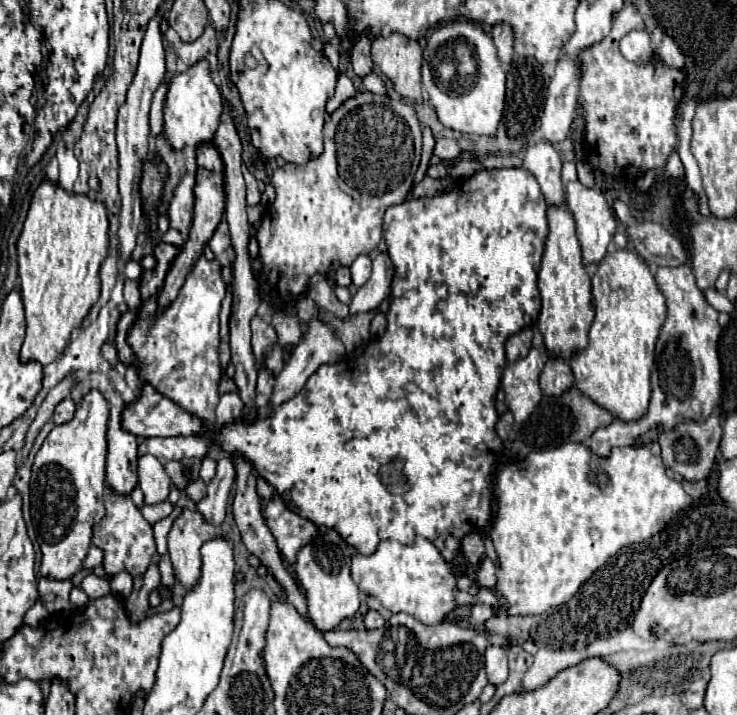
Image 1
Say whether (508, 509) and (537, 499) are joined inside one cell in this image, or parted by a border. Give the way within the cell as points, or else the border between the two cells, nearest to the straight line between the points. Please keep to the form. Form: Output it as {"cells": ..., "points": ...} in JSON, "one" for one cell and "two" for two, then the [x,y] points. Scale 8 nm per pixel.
{"cells":"one","points":[[529,515]]}

